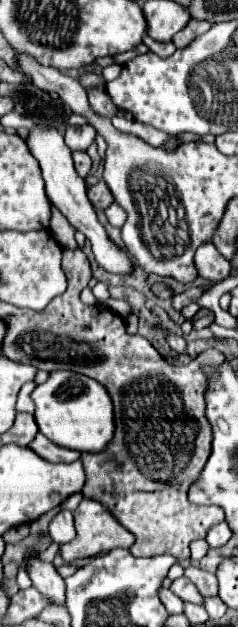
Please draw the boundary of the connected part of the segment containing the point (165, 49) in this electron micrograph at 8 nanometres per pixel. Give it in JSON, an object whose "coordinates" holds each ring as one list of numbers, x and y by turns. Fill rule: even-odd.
{"coordinates":[[145,36,145,38,143,38,143,44,145,44,151,52,155,52,157,56,161,56,161,58,167,58,167,56,171,56,171,54,177,50,173,42,165,42,165,44,161,44,161,42,151,40,149,36]]}

